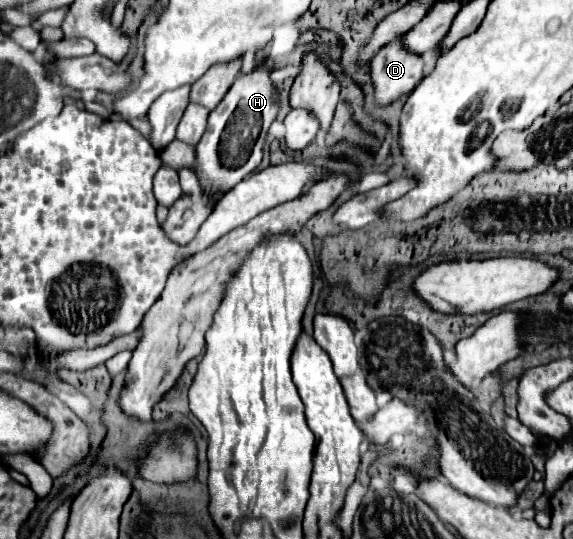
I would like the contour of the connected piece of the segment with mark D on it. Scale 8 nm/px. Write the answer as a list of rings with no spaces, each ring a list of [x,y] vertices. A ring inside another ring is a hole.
[[[404,36],[390,40],[370,62],[376,102],[386,106],[406,92],[412,92],[424,78],[424,58],[404,46]]]

